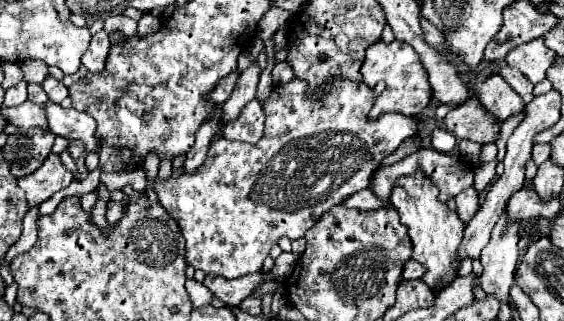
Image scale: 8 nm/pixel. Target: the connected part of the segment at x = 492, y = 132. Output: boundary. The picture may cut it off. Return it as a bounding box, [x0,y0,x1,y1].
[443,97,499,145]

